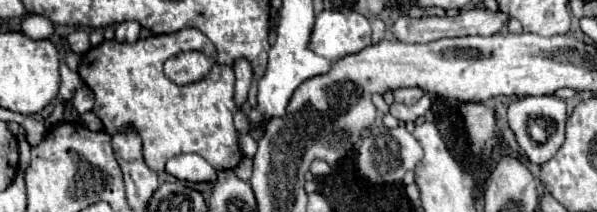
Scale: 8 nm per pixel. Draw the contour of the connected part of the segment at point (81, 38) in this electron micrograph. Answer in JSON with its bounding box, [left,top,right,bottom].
[65,30,91,56]

